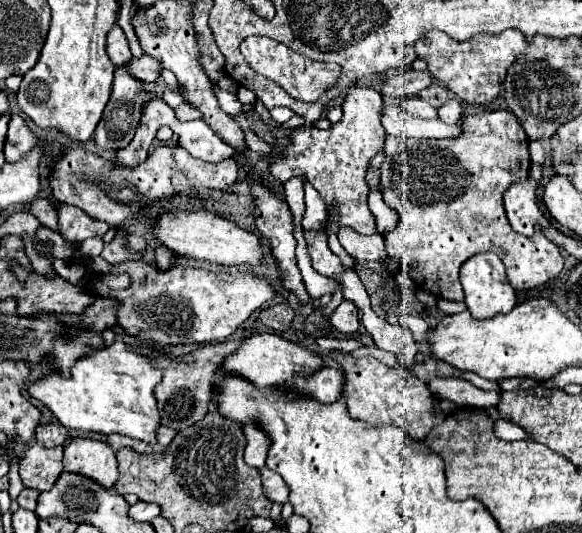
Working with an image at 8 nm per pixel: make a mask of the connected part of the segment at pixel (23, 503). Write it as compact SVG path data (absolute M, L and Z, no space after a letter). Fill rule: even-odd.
M23 488L21 494L17 496L16 501L21 508L27 508L27 510L35 510L37 506L37 498L39 498L39 492L37 490L29 490L29 488Z

